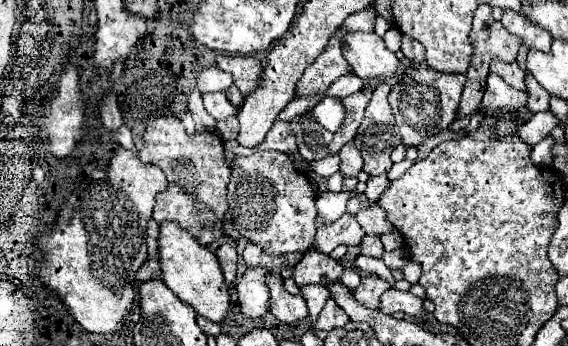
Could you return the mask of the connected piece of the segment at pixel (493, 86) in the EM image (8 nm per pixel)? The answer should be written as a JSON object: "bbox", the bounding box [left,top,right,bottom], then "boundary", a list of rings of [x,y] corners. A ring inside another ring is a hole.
{"bbox":[482,73,528,115],"boundary":[[[490,73],[486,81],[486,91],[482,97],[482,105],[486,109],[502,109],[504,113],[514,113],[518,115],[520,111],[526,109],[528,103],[528,93],[518,91],[514,87],[508,87],[498,75]]]}

